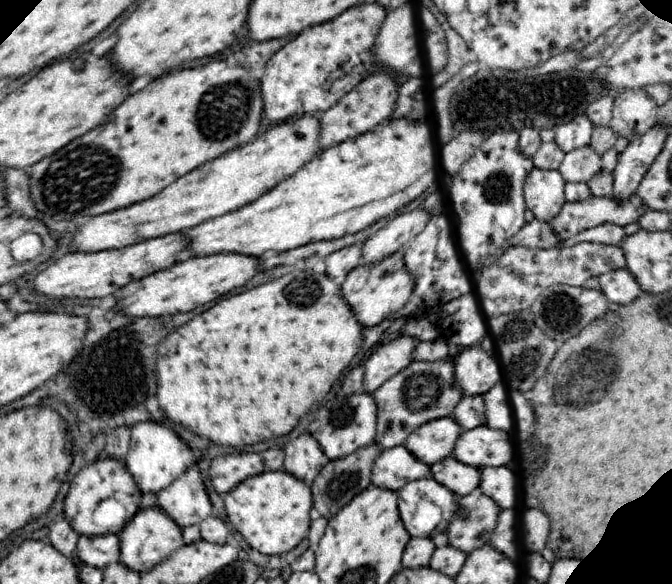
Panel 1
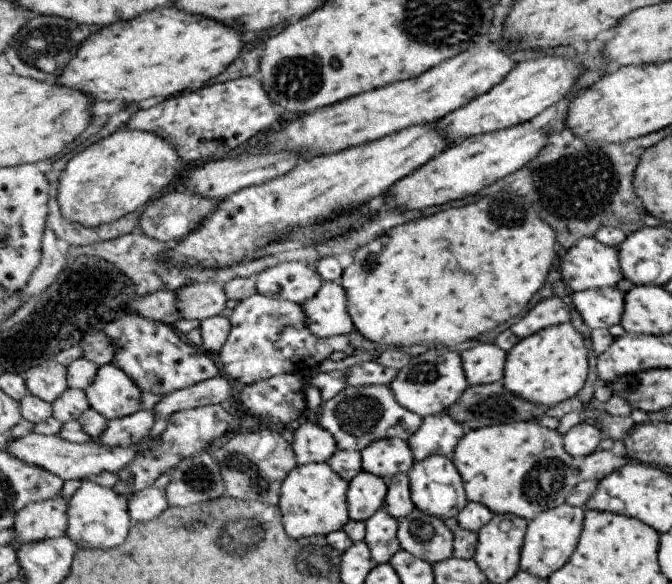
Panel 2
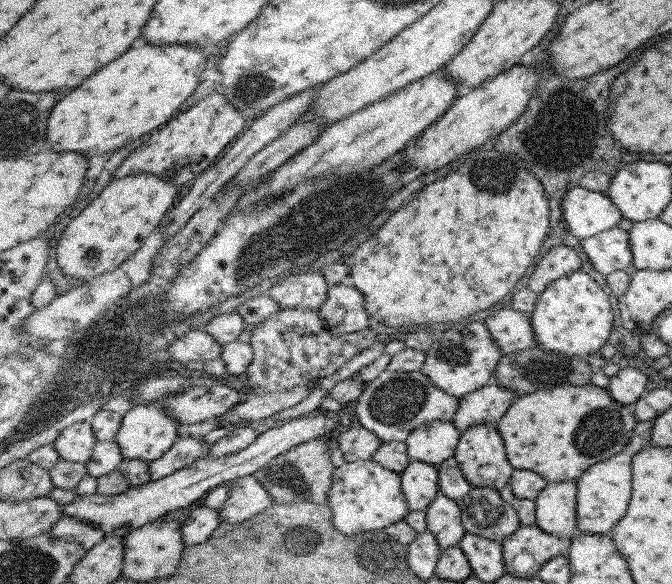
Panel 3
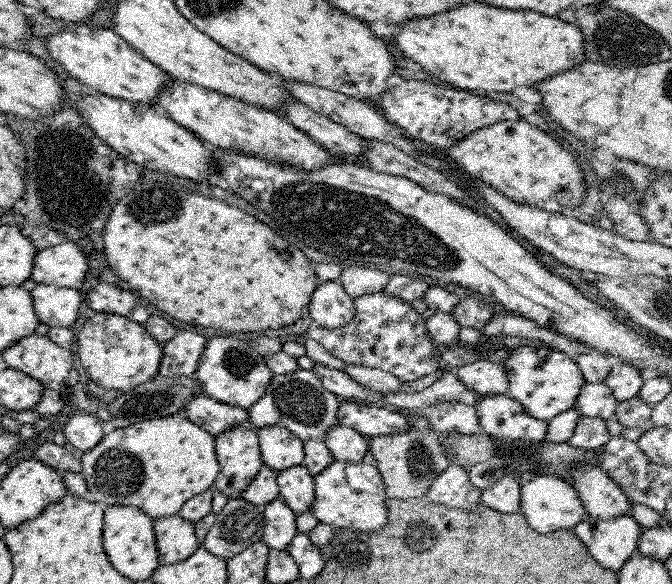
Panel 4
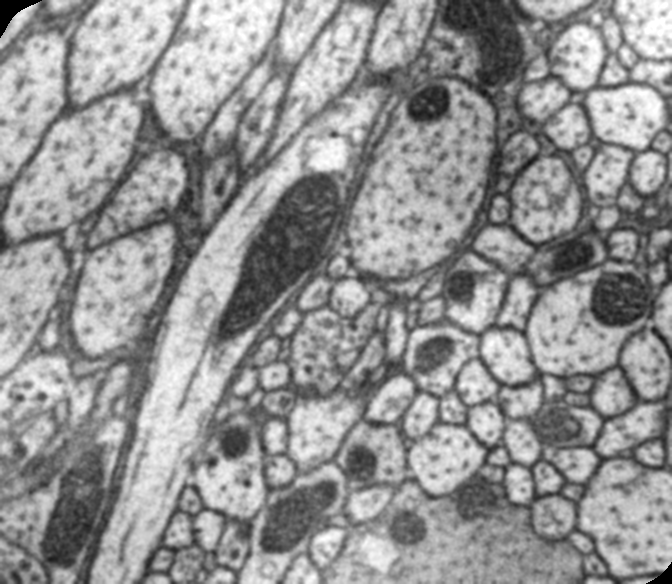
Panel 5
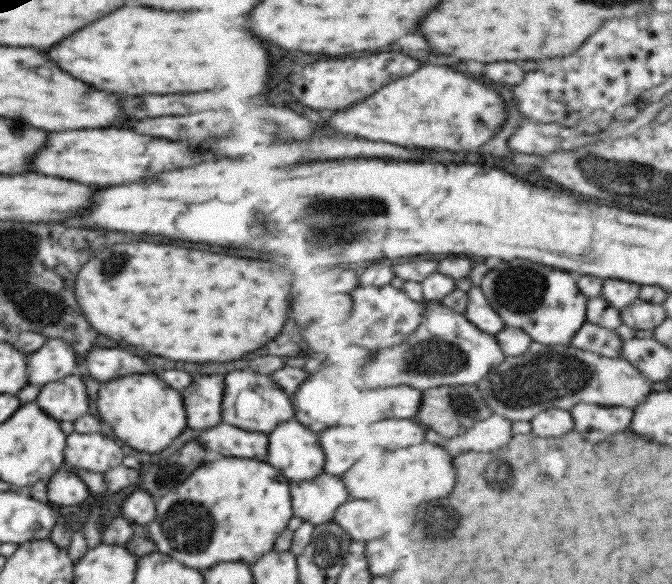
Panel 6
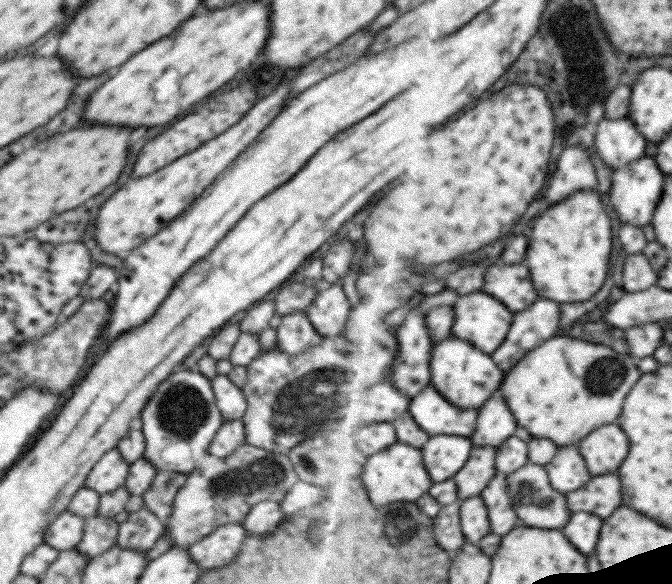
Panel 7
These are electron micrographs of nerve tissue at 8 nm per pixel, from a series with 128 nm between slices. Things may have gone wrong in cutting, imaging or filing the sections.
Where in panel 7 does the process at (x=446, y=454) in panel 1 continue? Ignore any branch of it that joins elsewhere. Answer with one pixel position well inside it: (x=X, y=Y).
(x=438, y=416)

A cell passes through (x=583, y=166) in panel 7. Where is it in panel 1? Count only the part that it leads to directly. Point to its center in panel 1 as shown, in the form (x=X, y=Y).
(x=226, y=474)

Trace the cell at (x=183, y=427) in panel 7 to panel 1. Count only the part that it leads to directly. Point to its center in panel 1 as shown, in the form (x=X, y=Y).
(x=543, y=194)

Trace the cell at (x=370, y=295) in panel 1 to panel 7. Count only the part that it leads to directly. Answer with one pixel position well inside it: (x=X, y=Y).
(x=330, y=311)

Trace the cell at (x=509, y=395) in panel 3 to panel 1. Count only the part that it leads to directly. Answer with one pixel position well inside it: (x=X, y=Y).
(x=391, y=472)

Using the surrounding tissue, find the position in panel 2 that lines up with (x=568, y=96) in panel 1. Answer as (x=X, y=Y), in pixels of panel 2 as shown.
(x=19, y=349)

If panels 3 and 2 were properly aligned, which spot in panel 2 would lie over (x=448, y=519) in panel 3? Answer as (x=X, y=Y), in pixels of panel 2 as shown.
(x=389, y=531)

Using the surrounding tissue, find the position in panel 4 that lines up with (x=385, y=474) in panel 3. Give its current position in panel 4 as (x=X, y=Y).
(x=329, y=478)

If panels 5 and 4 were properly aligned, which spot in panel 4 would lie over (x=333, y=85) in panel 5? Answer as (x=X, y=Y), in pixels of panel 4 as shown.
(x=213, y=125)

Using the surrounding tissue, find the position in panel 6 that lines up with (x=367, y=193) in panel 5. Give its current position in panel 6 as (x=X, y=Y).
(x=233, y=261)

